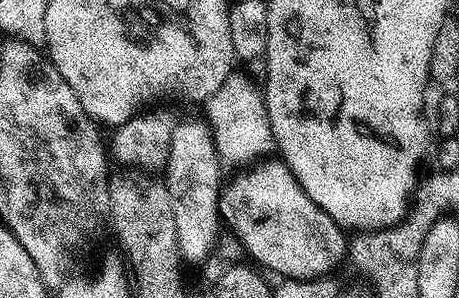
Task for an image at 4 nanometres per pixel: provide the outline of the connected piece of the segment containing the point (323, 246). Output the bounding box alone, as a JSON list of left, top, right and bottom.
[219,160,347,280]

